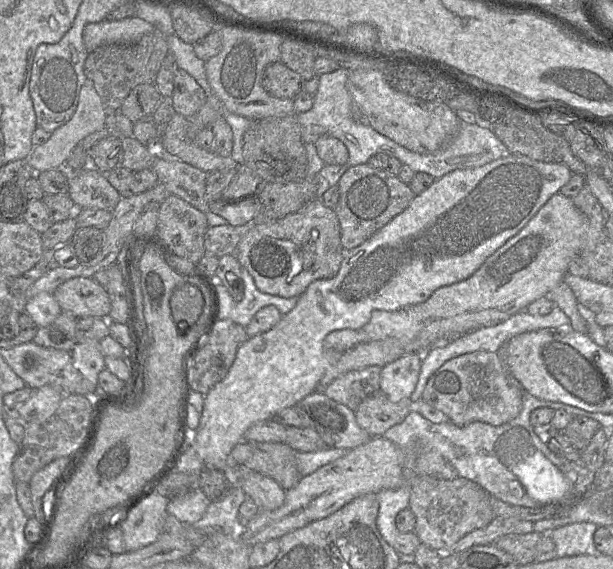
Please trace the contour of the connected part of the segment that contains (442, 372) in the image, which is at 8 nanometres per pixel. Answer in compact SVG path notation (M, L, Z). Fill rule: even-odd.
M475 351L446 361L429 378L421 399L442 411L457 426L477 421L500 426L516 418L522 410L525 392L516 385L515 380L504 368L496 352Z

